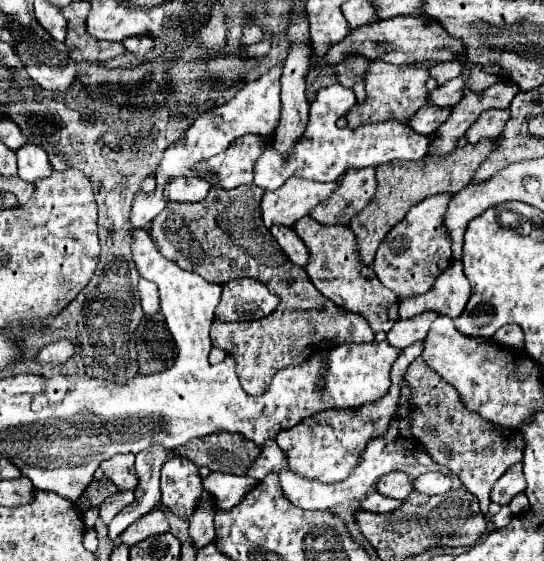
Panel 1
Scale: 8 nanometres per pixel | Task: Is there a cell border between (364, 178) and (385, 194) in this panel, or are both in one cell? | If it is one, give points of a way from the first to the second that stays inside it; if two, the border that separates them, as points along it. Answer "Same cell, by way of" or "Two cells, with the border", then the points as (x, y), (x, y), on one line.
Two cells, with the border (349, 225), (350, 221), (372, 202), (376, 194), (375, 169)

